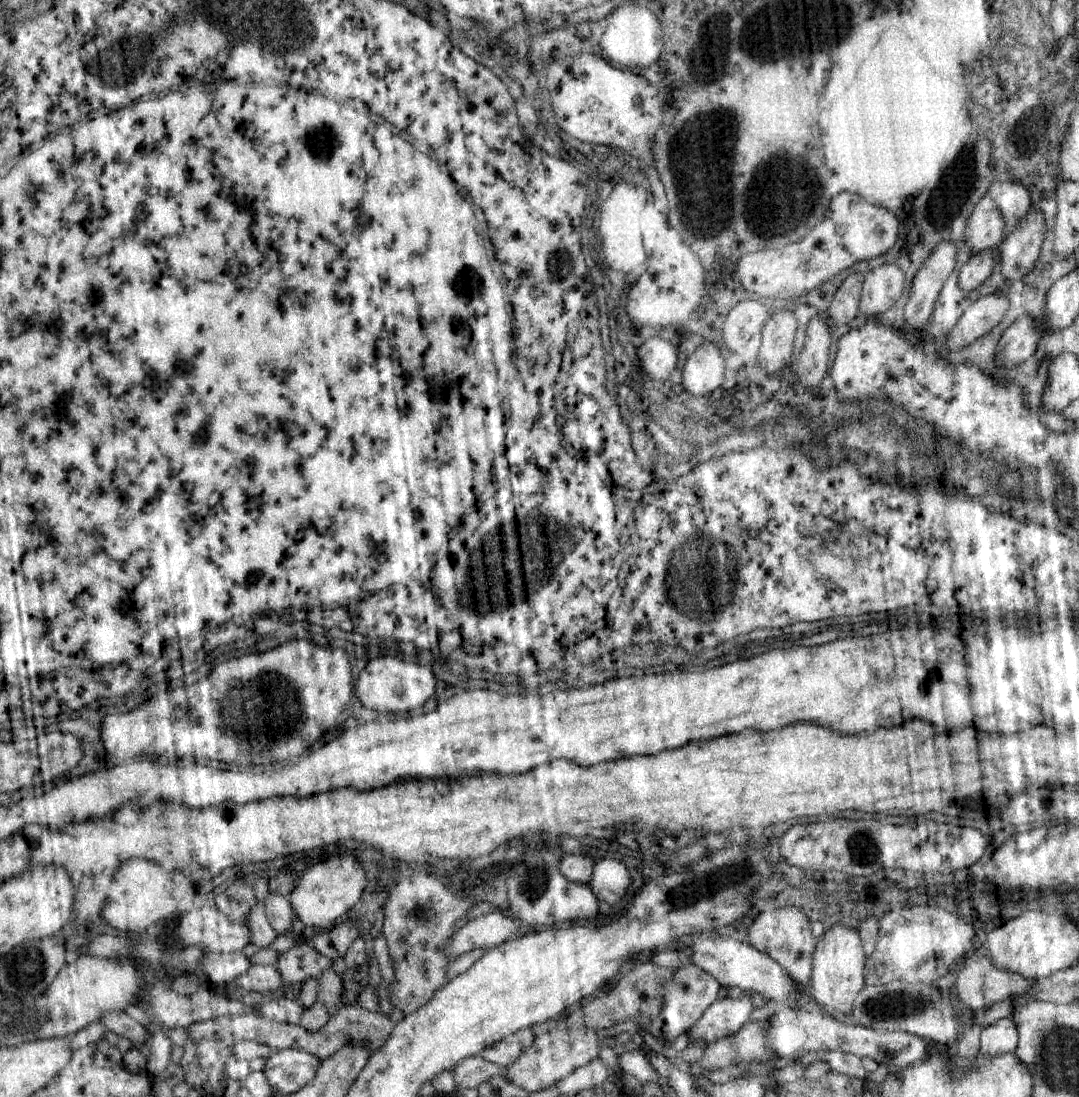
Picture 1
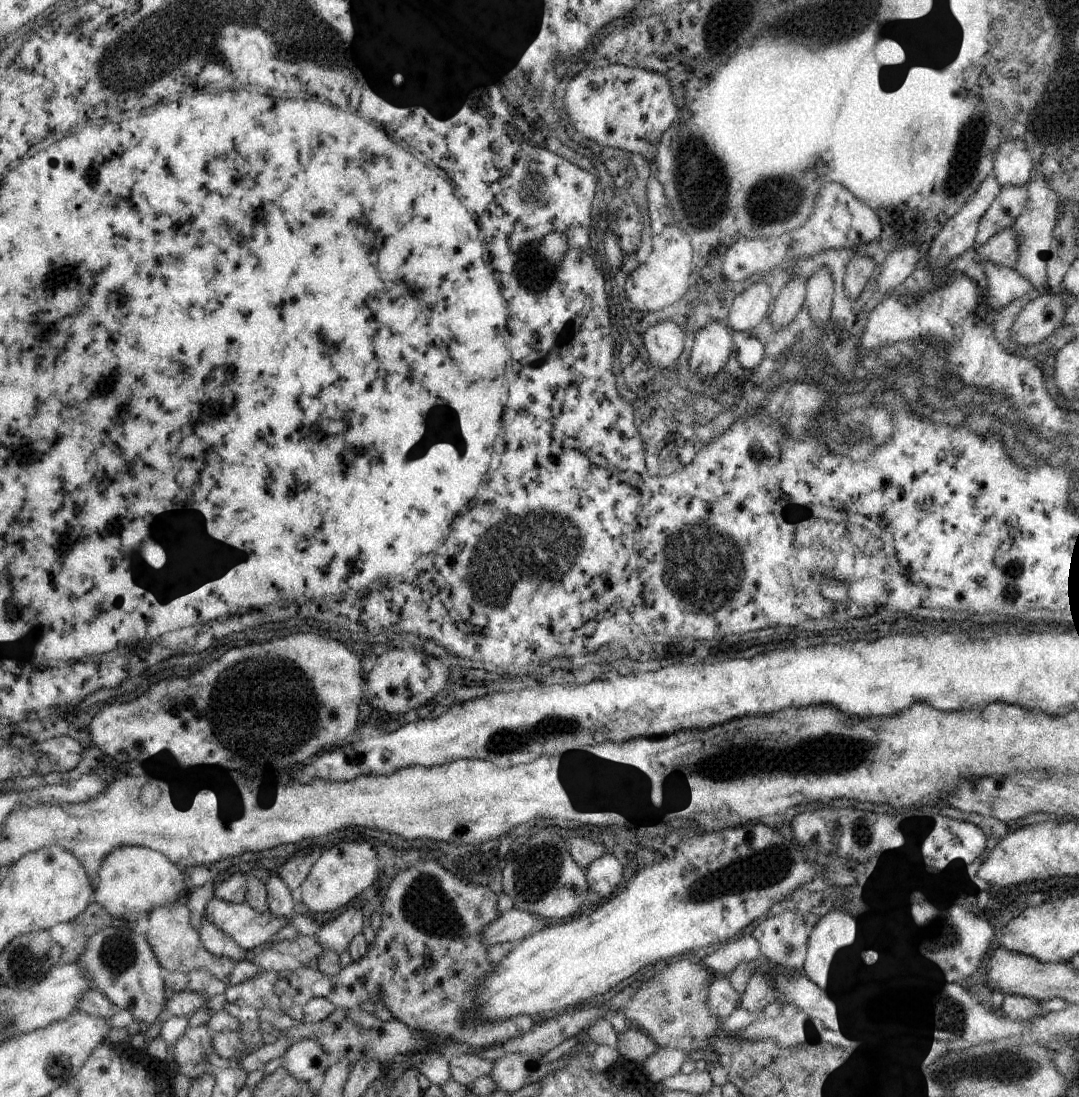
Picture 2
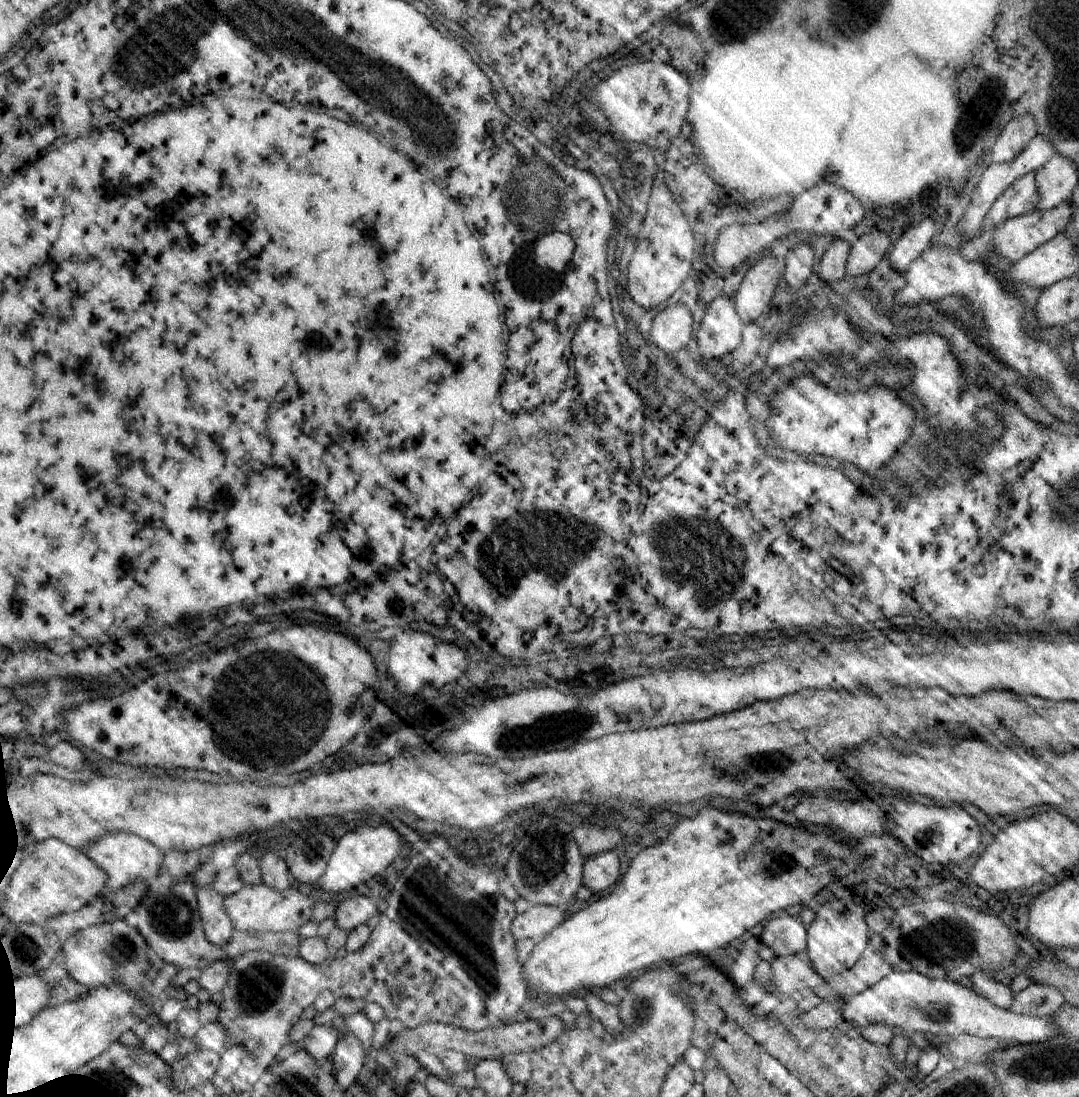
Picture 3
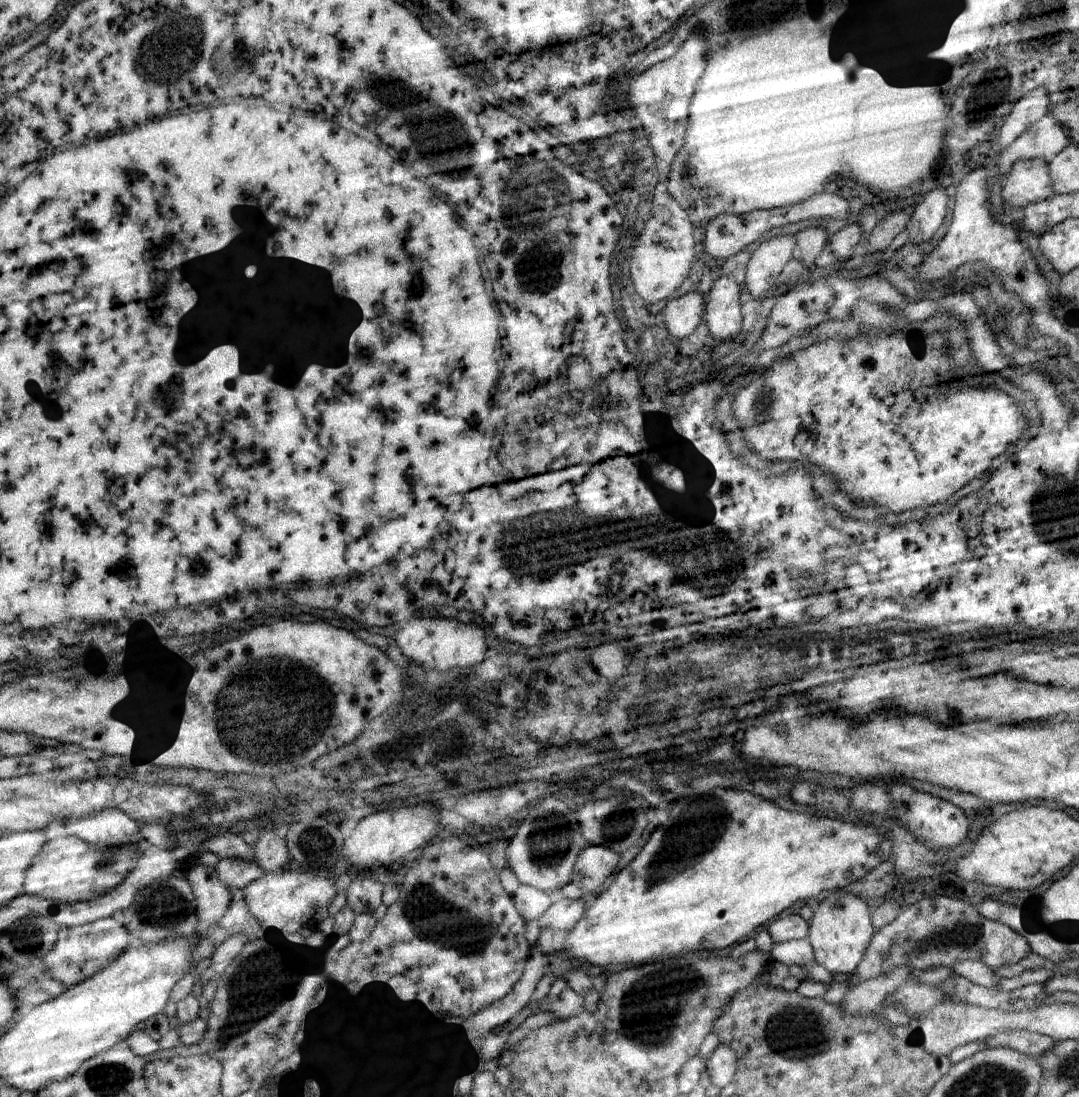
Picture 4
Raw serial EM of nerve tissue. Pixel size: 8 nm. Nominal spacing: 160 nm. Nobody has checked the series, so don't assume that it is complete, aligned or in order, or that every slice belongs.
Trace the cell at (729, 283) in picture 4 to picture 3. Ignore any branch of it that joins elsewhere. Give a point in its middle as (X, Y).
(721, 330)

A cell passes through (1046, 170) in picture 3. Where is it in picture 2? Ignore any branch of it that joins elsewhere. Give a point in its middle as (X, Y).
(1034, 227)

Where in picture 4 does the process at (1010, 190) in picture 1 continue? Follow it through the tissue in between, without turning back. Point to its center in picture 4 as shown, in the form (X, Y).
(1033, 107)

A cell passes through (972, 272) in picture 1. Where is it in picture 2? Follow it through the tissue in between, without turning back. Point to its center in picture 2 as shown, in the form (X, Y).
(1002, 248)

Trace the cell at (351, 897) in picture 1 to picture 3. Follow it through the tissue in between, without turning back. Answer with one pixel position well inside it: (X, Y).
(366, 851)

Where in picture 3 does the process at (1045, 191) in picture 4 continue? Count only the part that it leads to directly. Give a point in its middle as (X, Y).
(1021, 196)

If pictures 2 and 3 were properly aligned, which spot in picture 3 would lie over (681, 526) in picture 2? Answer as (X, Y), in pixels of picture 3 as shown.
(681, 526)

